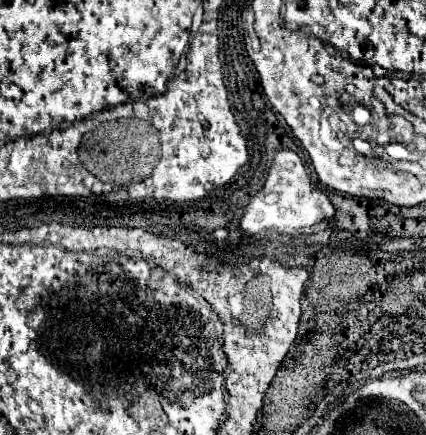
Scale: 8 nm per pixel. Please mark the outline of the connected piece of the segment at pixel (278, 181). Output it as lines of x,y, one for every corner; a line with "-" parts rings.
280,148
272,160
268,178
264,186
250,198
244,208
244,214
238,222
238,228
246,234
258,234
268,228
276,228
280,232
300,232
318,224
320,220
330,220
336,214
330,198
310,184
310,176
300,156
292,150

